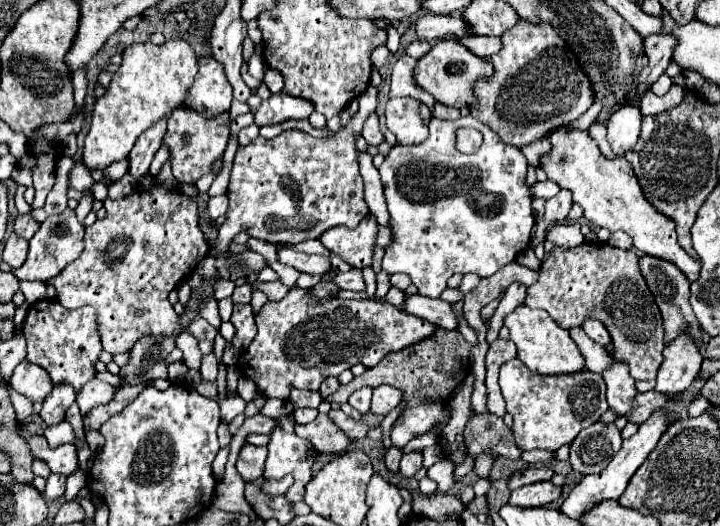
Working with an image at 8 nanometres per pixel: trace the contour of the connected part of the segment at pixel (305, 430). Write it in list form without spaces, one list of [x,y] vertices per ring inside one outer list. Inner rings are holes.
[[[322,413],[308,425],[296,423],[296,435],[308,439],[320,453],[340,453],[350,445],[350,439],[344,435],[344,431]]]

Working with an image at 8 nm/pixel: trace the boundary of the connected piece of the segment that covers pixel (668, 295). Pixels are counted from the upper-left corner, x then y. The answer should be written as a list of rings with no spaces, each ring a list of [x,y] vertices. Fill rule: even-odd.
[[[644,255],[640,259],[640,269],[642,275],[648,283],[648,289],[654,295],[656,305],[660,307],[662,313],[662,321],[664,321],[664,345],[672,343],[676,337],[680,337],[682,333],[686,333],[698,347],[702,345],[702,331],[700,331],[700,323],[692,313],[692,307],[688,303],[690,299],[690,283],[684,279],[684,273],[680,269],[676,269],[672,263],[664,261],[664,259],[656,259],[650,255]]]

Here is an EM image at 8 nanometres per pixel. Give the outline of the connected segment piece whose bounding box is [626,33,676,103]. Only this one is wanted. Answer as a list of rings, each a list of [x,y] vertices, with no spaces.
[[[648,35],[644,39],[644,51],[648,55],[648,67],[644,67],[638,75],[638,87],[636,87],[636,95],[630,99],[626,99],[626,103],[638,101],[648,89],[650,85],[666,71],[668,63],[670,63],[670,55],[672,55],[672,47],[676,45],[676,39],[672,39],[672,35]]]

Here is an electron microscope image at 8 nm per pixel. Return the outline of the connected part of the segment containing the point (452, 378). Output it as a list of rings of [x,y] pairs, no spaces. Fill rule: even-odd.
[[[440,331],[436,339],[416,343],[416,347],[406,347],[404,351],[396,351],[386,355],[376,367],[366,369],[364,375],[355,377],[350,383],[342,385],[335,393],[329,395],[325,401],[343,404],[358,387],[378,387],[381,384],[396,385],[404,391],[404,399],[408,407],[412,403],[420,403],[420,399],[450,399],[452,391],[464,381],[470,371],[470,343],[464,341],[460,331]]]

